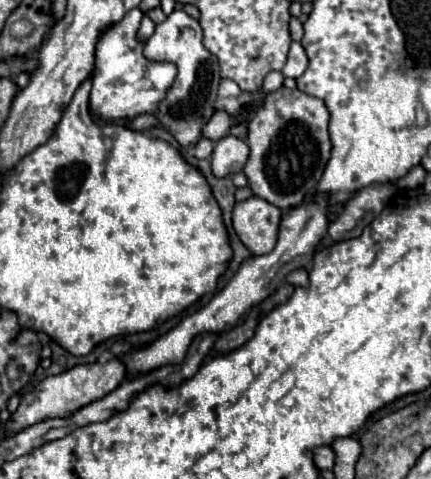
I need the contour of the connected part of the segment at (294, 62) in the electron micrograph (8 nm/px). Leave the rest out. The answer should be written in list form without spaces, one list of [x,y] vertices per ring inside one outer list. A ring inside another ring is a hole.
[[[294,41],[290,51],[288,51],[288,59],[286,59],[286,65],[282,67],[282,75],[284,77],[292,77],[292,79],[298,79],[304,71],[306,71],[306,65],[308,65],[308,57],[306,57],[306,51],[304,47]]]

